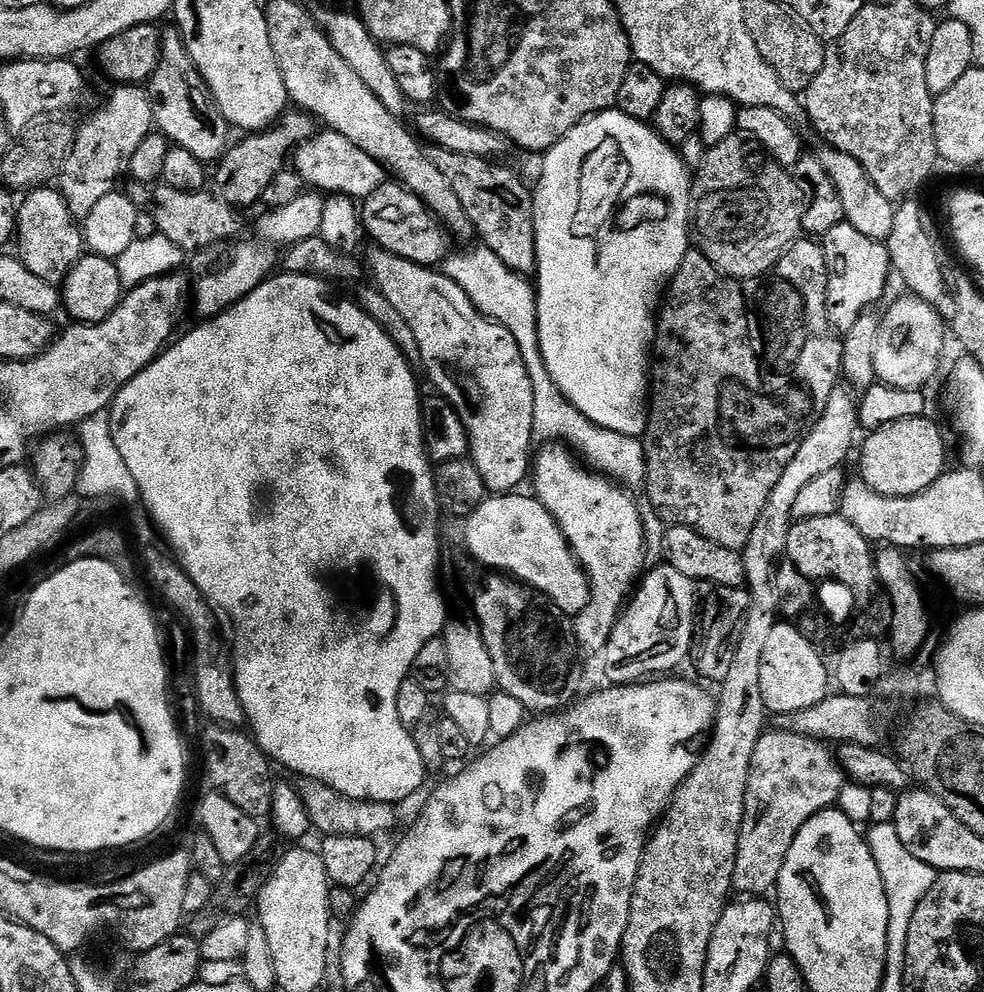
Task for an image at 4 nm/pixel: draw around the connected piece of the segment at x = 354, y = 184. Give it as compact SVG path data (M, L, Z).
M331 130L317 131L301 148L294 153L294 170L303 178L309 189L321 194L350 196L357 202L363 202L378 186L386 183L386 169L366 150L358 150L350 138Z

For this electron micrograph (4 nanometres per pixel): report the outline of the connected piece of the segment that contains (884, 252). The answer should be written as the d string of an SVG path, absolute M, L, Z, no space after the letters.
M847 222L834 226L822 237L822 247L828 267L828 289L826 290L826 314L837 333L843 334L853 328L862 314L875 309L876 303L888 288L888 276L893 275L890 254L885 241L866 238Z

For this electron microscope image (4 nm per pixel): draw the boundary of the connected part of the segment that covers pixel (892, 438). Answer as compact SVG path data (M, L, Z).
M927 415L902 418L902 422L890 422L890 426L882 426L863 437L864 445L862 440L858 448L858 476L870 486L870 490L878 490L878 494L887 496L913 496L925 492L939 476L944 475L944 459L948 456L944 449L944 432L928 419Z

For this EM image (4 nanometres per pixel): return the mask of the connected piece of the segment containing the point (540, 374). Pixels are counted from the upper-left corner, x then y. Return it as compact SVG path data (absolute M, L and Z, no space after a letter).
M475 246L469 252L449 254L438 265L450 282L458 282L462 290L474 302L481 314L495 320L510 334L514 334L514 342L518 342L518 350L522 350L522 362L526 362L526 370L530 374L530 382L534 386L534 433L541 436L544 442L563 442L575 450L586 461L587 467L636 490L644 483L646 474L646 458L644 457L643 439L618 434L614 430L606 430L590 418L586 418L558 390L558 386L550 378L546 370L546 362L540 353L538 342L538 318L536 317L536 290L533 281L527 275L510 270L494 250L483 246Z

